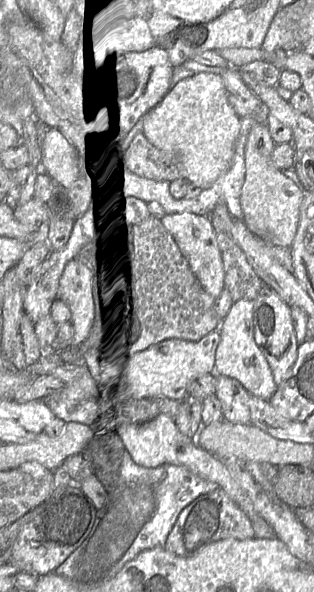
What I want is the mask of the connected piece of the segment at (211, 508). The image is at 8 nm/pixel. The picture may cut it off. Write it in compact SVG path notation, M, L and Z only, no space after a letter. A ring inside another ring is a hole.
M221 488L199 496L182 510L170 531L164 548L178 556L190 556L204 546L223 539L245 540L254 537L249 517Z

